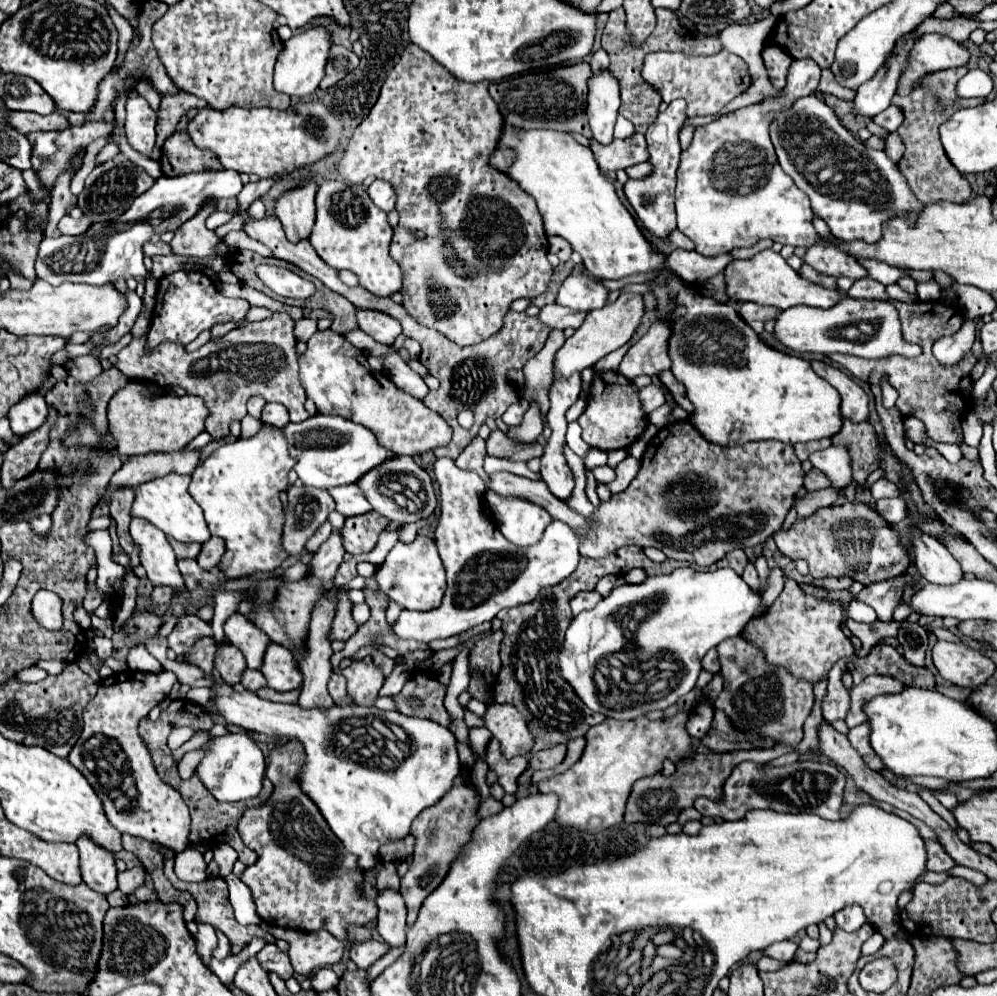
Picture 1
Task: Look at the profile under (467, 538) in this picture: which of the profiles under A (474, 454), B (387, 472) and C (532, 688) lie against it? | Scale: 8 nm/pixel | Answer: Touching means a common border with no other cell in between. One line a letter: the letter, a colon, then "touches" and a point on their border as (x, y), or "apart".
A: touches (465, 468)
B: touches (436, 485)
C: touches (540, 590)

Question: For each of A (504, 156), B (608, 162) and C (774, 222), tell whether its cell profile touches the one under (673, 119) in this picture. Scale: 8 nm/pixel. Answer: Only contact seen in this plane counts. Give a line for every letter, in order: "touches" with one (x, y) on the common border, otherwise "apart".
A: apart
B: touches (646, 147)
C: touches (675, 189)

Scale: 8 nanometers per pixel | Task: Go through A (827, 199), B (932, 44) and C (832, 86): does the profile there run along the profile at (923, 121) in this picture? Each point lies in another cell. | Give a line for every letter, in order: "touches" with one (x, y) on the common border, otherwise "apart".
A: touches (908, 185)
B: touches (926, 76)
C: apart

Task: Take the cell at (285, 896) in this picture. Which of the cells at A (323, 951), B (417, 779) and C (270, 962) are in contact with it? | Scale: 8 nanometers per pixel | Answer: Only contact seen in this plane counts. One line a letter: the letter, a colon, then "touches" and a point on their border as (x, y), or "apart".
A: touches (310, 931)
B: touches (319, 809)
C: apart

